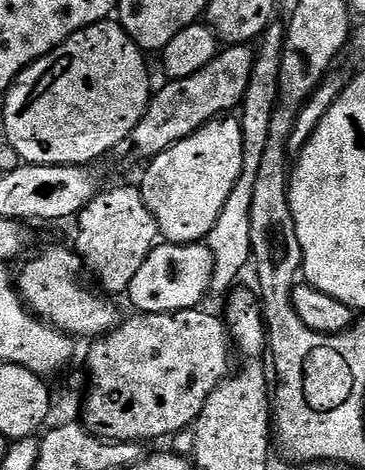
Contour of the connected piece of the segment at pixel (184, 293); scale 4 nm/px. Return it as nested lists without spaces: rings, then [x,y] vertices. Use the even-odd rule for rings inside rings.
[[[158,243],[130,282],[126,295],[138,313],[169,313],[192,311],[210,293],[214,273],[214,256],[206,243]]]

